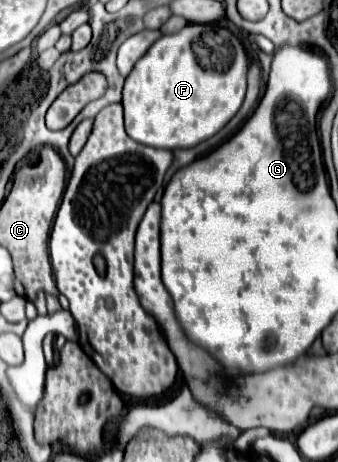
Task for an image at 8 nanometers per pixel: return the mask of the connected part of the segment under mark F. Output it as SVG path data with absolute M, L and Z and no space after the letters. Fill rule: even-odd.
M188 23L178 33L162 35L146 51L146 55L142 59L138 59L132 73L126 77L122 90L124 123L126 123L126 133L134 141L140 141L142 145L150 145L150 147L160 147L160 149L188 149L188 147L194 147L194 145L210 139L212 135L216 135L240 109L244 95L246 95L248 57L244 53L242 43L238 41L238 37L230 33L232 47L234 47L234 63L230 65L230 69L222 71L222 73L212 71L212 69L202 69L192 53L192 37L200 35L208 29L212 29L212 27Z

